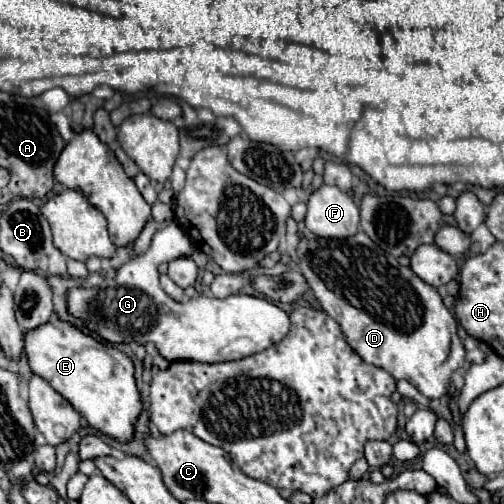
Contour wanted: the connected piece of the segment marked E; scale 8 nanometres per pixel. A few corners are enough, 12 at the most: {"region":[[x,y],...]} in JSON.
{"region":[[65,320],[23,336],[33,374],[121,442],[141,396],[115,344]]}

